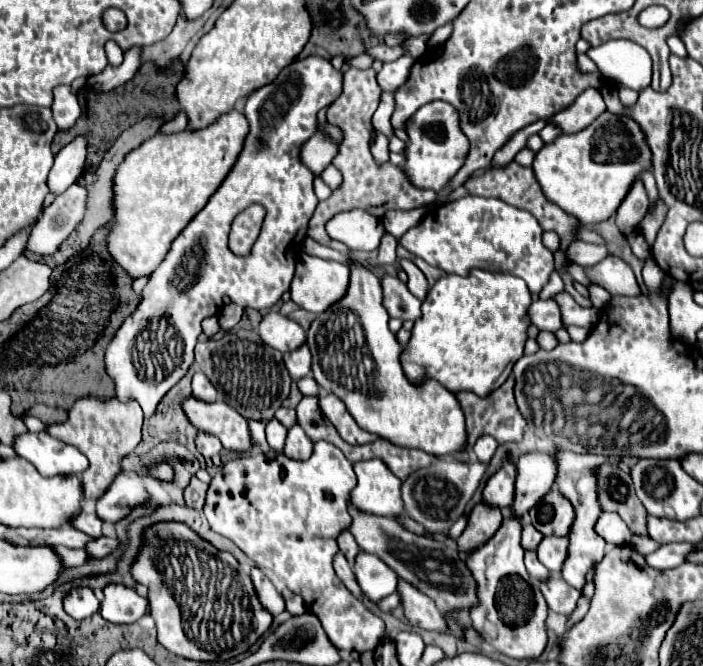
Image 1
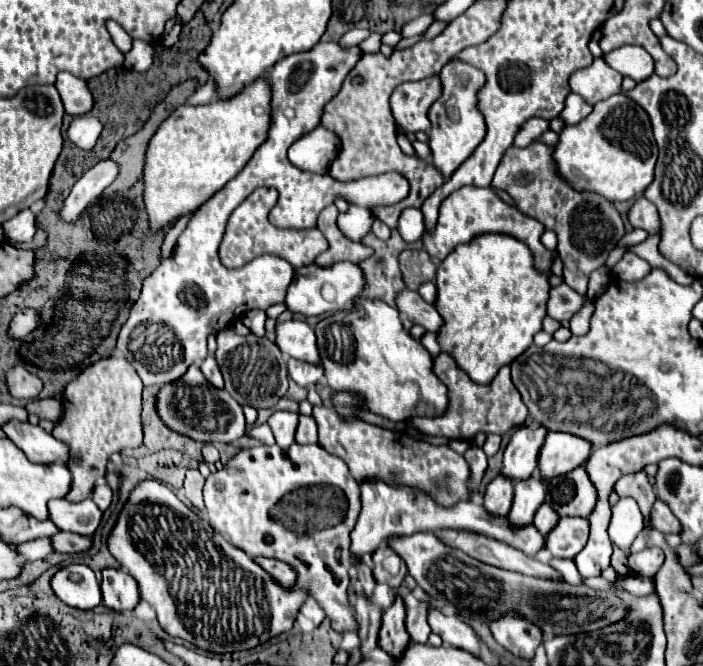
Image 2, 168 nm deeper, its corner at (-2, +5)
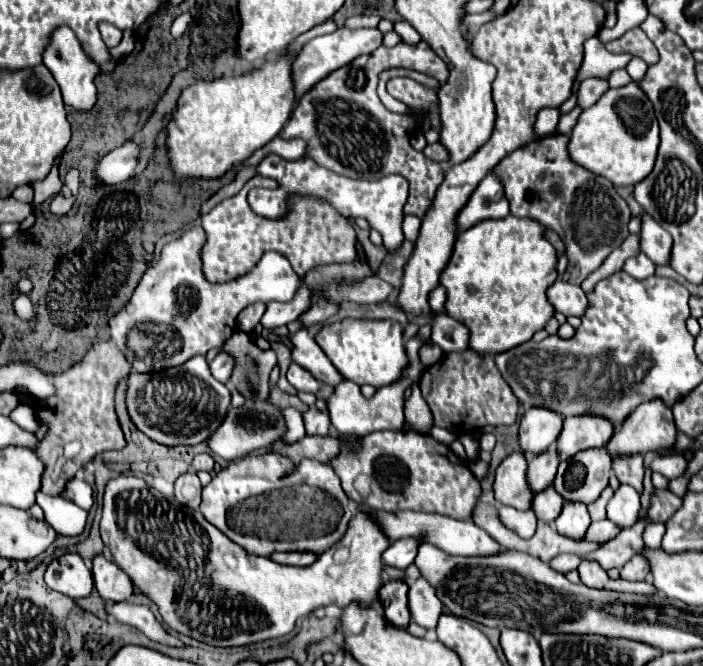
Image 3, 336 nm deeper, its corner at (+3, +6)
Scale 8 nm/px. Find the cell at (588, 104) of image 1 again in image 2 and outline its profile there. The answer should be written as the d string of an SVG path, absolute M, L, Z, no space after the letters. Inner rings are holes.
M599 57L591 63L591 67L579 69L575 75L571 75L569 85L573 93L585 99L585 103L595 105L615 93L621 93L621 79L623 77L619 77L619 73L607 67L605 61Z

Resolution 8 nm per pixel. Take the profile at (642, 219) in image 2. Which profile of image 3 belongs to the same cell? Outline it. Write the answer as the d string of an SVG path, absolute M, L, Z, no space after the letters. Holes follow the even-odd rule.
M642 214L642 252L656 264L668 266L670 264L670 250L672 250L672 236L650 216Z

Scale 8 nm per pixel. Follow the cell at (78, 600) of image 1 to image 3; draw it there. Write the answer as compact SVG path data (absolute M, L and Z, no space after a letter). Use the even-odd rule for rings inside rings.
M64 554L48 564L46 584L70 598L88 596L94 588L92 572L78 554Z

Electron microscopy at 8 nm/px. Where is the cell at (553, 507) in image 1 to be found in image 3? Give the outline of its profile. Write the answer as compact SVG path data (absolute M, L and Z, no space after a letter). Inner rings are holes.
M604 446L580 450L578 454L562 460L554 478L554 488L558 488L566 502L582 500L584 504L590 504L608 486L610 470L612 458ZM570 468L582 468L582 472L574 472Z

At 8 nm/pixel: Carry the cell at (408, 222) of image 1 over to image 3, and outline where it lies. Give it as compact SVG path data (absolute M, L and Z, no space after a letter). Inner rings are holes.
M406 216L404 218L404 224L402 224L402 230L406 232L406 240L416 240L418 234L420 234L420 224L422 220L418 216Z

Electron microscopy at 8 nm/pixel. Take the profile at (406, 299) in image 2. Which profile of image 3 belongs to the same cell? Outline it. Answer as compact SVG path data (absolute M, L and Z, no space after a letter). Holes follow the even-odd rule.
M446 314L436 316L436 320L432 324L432 340L446 354L468 350L468 338L470 338L470 330L462 322L458 322Z

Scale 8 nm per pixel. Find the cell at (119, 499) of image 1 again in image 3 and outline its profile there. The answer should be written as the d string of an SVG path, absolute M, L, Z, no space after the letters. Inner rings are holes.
M74 478L70 482L66 482L62 494L60 494L64 500L70 500L74 502L76 506L84 508L84 510L90 510L92 508L92 488L88 482L80 480L80 478Z

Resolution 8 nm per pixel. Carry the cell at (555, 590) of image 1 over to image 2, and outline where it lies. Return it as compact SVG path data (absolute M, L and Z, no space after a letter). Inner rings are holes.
M457 533L457 537L449 535L449 537L441 537L441 541L445 541L451 547L463 549L467 555L499 567L499 569L507 569L507 571L517 571L523 575L531 575L531 577L541 577L541 579L549 579L549 581L563 581L561 573L555 571L551 565L541 563L533 557L527 557L525 553L519 553L519 549L497 541L493 537L485 537L485 535L475 535L475 533Z

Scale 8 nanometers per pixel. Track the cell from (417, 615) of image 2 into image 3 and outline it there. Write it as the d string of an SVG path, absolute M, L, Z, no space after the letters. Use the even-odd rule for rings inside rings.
M420 576L410 586L408 600L410 600L410 614L416 620L416 624L420 624L426 630L434 630L442 614L442 602L436 596L436 588L426 578Z

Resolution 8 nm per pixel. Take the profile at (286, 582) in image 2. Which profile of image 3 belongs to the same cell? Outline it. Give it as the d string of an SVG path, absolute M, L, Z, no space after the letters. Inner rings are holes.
M274 552L270 556L278 564L290 564L290 566L310 566L318 556L312 552Z

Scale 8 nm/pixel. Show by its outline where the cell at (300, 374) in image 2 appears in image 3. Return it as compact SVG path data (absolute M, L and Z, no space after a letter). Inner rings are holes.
M294 362L288 368L288 382L298 392L312 392L312 394L316 394L320 390L320 382L310 372L306 372L306 368L302 368L302 366L294 364Z

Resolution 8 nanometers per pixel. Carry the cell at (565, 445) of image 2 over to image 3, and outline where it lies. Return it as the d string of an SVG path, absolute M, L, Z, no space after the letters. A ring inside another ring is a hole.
M572 416L564 420L562 434L558 436L558 452L562 456L574 456L580 450L606 446L614 434L614 424L604 416Z

